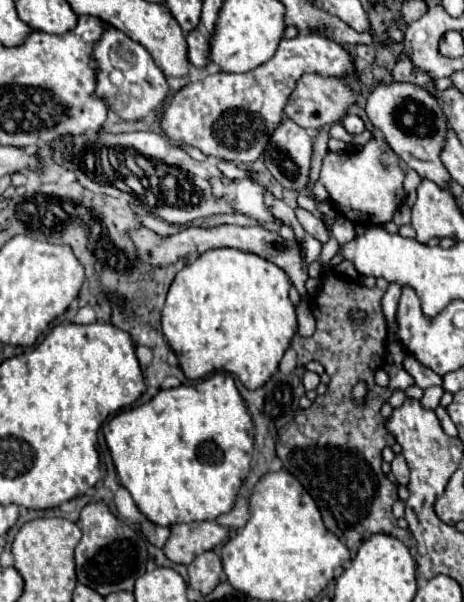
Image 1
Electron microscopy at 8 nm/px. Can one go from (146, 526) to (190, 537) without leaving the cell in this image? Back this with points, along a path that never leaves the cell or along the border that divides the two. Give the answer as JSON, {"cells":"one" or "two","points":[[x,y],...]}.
{"cells":"two","points":[[162,549],[164,547],[164,544],[168,541],[168,538],[170,537],[170,527]]}

